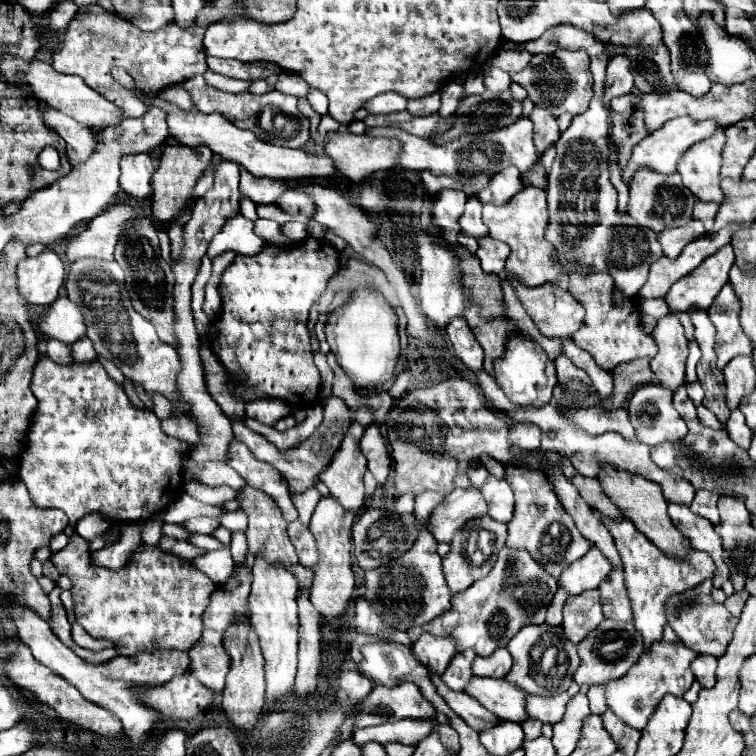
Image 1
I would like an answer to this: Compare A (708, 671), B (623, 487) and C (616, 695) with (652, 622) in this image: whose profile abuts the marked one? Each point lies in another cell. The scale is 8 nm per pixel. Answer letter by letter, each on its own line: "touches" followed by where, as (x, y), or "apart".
A: apart
B: touches (654, 543)
C: touches (657, 640)

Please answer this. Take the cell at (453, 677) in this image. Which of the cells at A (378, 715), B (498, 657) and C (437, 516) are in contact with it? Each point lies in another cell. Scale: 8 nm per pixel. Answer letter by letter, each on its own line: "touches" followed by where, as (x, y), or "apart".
A: apart
B: touches (471, 664)
C: apart

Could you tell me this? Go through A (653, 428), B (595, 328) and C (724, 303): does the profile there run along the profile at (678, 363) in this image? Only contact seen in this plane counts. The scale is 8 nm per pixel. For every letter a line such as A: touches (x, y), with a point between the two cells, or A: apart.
A: touches (664, 386)
B: touches (656, 344)
C: apart

